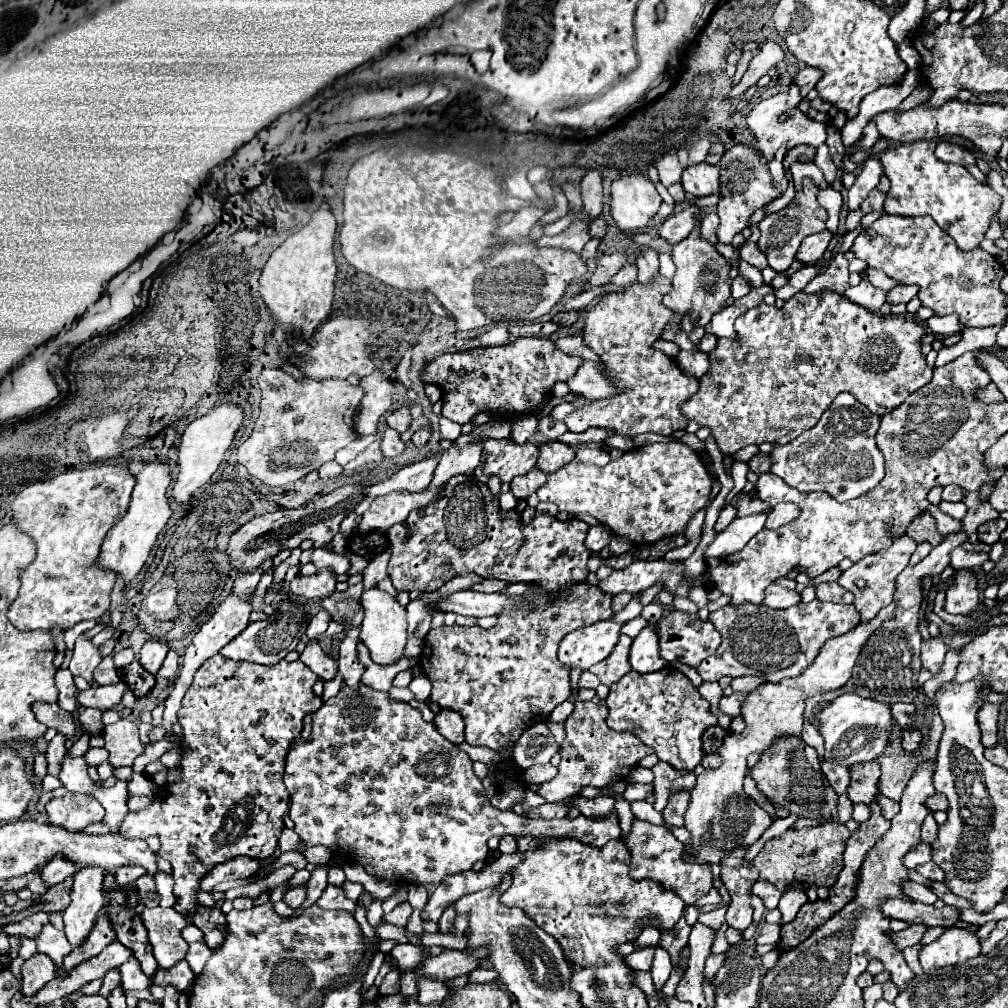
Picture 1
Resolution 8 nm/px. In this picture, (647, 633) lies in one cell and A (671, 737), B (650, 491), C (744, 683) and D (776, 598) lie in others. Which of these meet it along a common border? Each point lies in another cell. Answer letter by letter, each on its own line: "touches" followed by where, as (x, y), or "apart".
A: touches (650, 671)
B: apart
C: apart
D: apart

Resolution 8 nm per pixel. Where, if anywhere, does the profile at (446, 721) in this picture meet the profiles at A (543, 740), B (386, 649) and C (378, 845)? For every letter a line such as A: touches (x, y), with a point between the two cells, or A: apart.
A: apart
B: apart
C: touches (443, 735)

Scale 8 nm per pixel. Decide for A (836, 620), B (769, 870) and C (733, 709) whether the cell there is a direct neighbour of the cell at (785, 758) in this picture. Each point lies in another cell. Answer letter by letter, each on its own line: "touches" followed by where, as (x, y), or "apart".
A: apart
B: touches (829, 821)
C: apart

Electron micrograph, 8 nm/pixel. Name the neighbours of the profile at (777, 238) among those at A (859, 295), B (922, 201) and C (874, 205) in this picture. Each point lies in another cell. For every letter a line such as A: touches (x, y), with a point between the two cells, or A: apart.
A: apart
B: apart
C: apart

